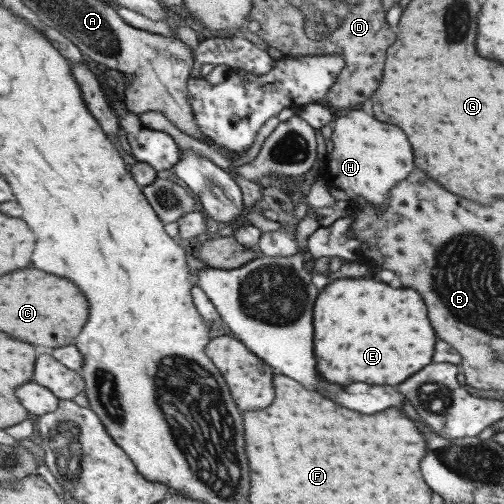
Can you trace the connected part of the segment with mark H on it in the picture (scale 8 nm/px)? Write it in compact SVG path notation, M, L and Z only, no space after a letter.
M362 109L345 113L334 122L332 129L334 148L326 155L324 171L327 184L353 198L363 196L367 203L383 209L387 205L390 189L414 170L412 146L406 134L398 126L378 122Z

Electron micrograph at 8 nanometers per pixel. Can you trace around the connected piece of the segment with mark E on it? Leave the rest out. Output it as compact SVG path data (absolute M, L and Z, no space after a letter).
M348 278L348 280L336 280L320 292L320 302L316 302L316 346L320 346L320 370L324 370L324 378L328 378L328 382L332 384L348 386L352 382L366 382L370 386L386 386L386 384L396 386L432 362L434 344L436 344L436 332L428 320L426 306L418 296L418 292L412 288L392 288L384 282L368 280L368 278Z

